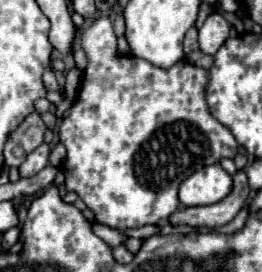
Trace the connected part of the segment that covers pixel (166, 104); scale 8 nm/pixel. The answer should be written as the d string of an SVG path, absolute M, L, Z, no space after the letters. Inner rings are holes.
M102 17L102 19L96 19L90 27L86 27L82 31L82 47L88 55L88 67L82 75L82 83L80 83L80 91L78 91L78 97L76 101L72 103L70 107L70 115L62 121L60 125L60 141L64 143L68 155L66 155L66 161L64 161L64 175L66 175L66 191L74 191L84 203L86 207L94 213L96 221L98 223L104 223L108 227L114 227L114 229L132 229L132 227L142 227L142 225L148 225L148 223L158 223L162 219L168 219L176 209L176 189L178 185L190 177L196 169L202 169L204 165L214 165L214 163L220 163L220 159L224 157L230 157L234 159L236 151L238 151L238 143L234 139L234 135L230 133L228 127L224 127L222 123L218 123L210 109L208 109L208 103L206 103L206 87L208 87L208 71L198 67L198 65L192 65L188 63L186 59L178 61L176 65L168 67L168 69L162 69L162 67L156 67L144 59L138 59L138 57L122 57L116 53L116 35L114 35L114 29L112 29L112 21L108 17Z

